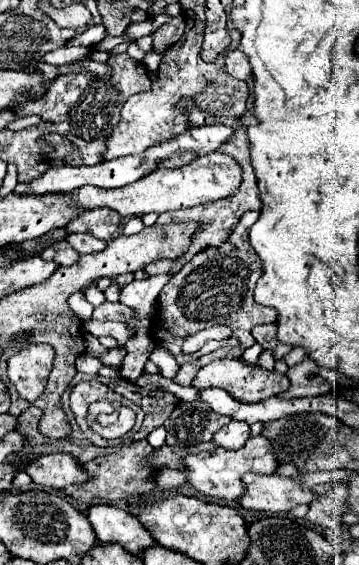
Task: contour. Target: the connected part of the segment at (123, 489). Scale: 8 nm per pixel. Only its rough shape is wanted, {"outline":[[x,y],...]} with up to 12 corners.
{"outline":[[147,440],[83,464],[89,480],[61,492],[115,504],[149,492]]}

